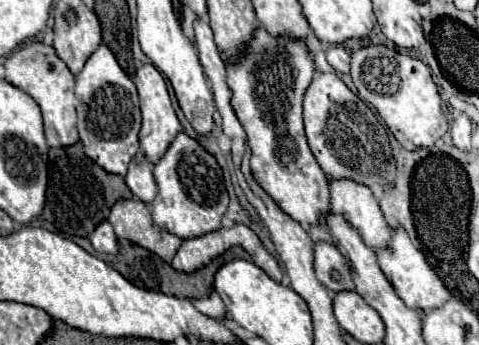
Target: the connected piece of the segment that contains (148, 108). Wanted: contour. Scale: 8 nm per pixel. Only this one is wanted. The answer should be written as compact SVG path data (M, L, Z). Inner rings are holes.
M145 63L137 69L135 85L139 91L139 105L141 105L141 117L143 117L141 131L139 131L139 145L141 145L141 151L145 153L145 157L151 163L157 163L165 155L165 151L169 149L169 145L173 143L177 133L181 131L181 125L179 125L179 119L173 111L165 79L161 77L161 73L151 63Z

